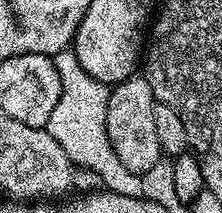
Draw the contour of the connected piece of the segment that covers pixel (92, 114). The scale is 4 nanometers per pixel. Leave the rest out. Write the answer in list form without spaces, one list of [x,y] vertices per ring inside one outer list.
[[[68,50],[54,57],[55,65],[61,78],[63,93],[57,106],[53,106],[53,114],[49,114],[47,133],[65,150],[72,165],[88,168],[99,175],[99,180],[108,192],[116,192],[122,196],[139,196],[141,190],[141,175],[137,172],[125,170],[121,166],[121,158],[113,154],[113,146],[107,138],[105,114],[107,103],[111,97],[108,85],[97,82],[77,62],[74,51]]]

